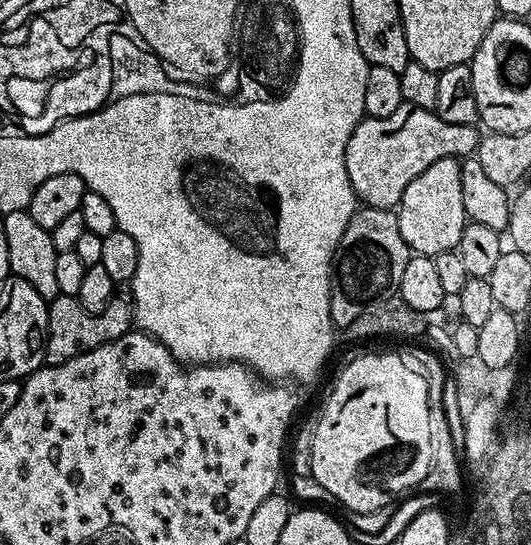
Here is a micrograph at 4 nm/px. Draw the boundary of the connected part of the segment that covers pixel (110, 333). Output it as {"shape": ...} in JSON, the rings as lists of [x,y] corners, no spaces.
{"shape":[[[56,296],[47,306],[47,342],[45,360],[48,365],[64,364],[74,356],[85,354],[102,344],[111,344],[133,328],[133,308],[126,299],[116,298],[101,310],[101,314],[89,314],[73,296]]]}

